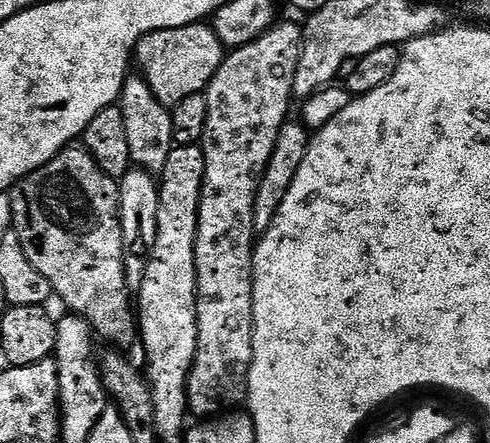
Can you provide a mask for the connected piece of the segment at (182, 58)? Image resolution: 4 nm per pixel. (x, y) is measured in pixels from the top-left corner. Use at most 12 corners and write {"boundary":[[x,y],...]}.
{"boundary":[[202,22],[147,34],[135,64],[172,106],[204,93],[226,55]]}

